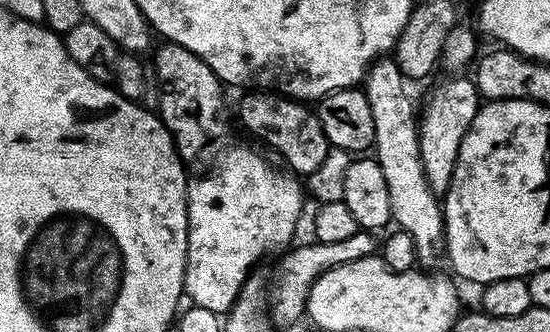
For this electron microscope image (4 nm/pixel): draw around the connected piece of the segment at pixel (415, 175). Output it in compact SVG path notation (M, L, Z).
M389 56L378 58L363 79L363 89L375 123L373 152L387 181L391 220L411 235L418 263L429 268L443 252L444 211L422 170L419 120L405 85L404 74L398 68L396 59Z

